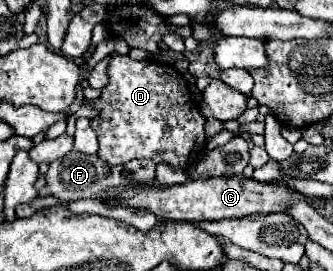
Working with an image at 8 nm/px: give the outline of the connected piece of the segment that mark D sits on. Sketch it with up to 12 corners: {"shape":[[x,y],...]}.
{"shape":[[113,55],[85,101],[99,157],[189,169],[207,137],[183,75]]}

